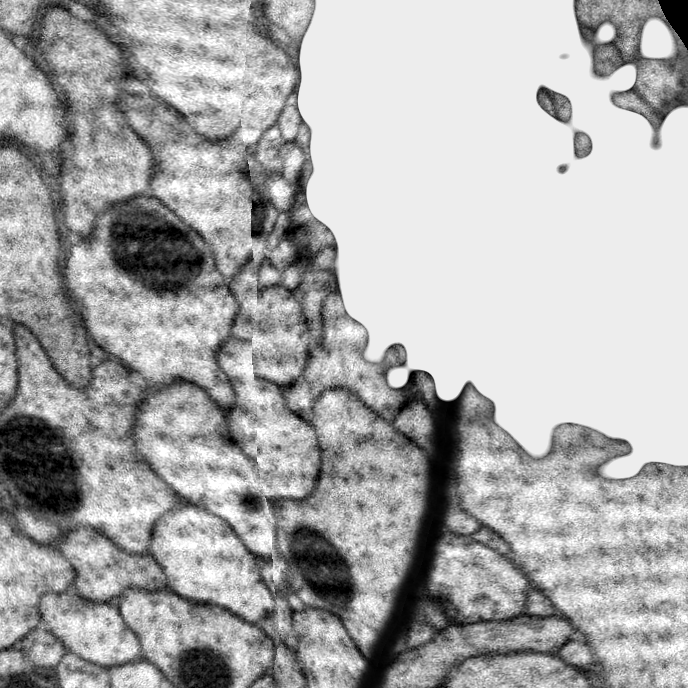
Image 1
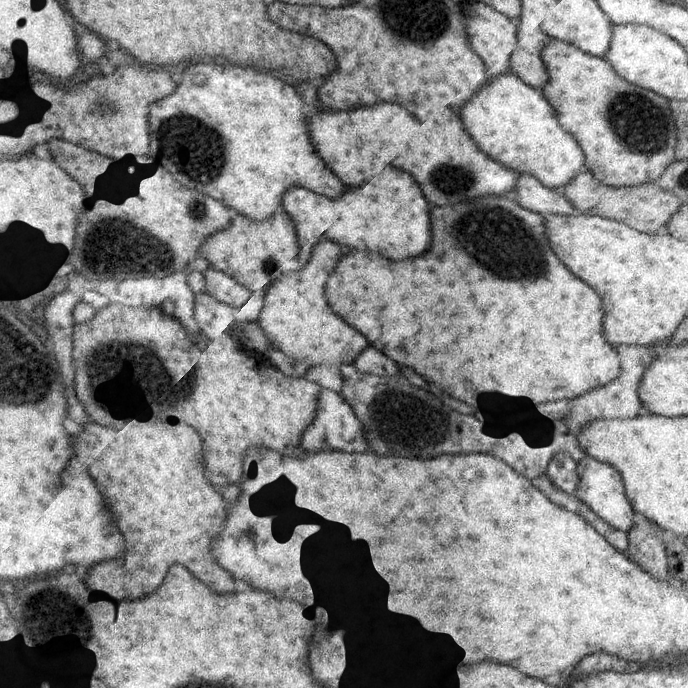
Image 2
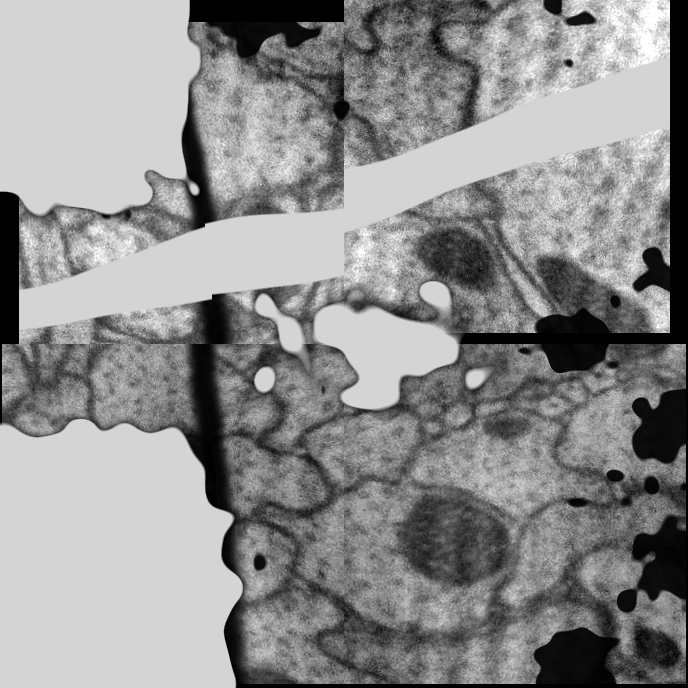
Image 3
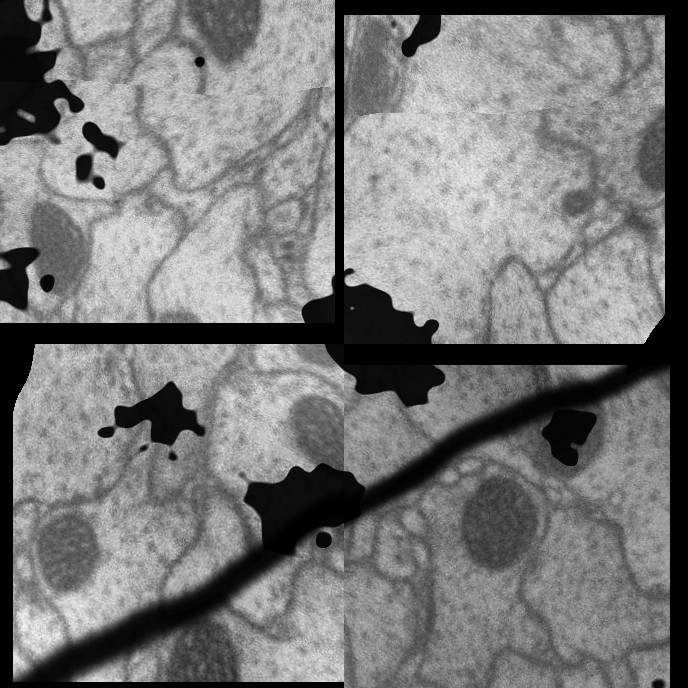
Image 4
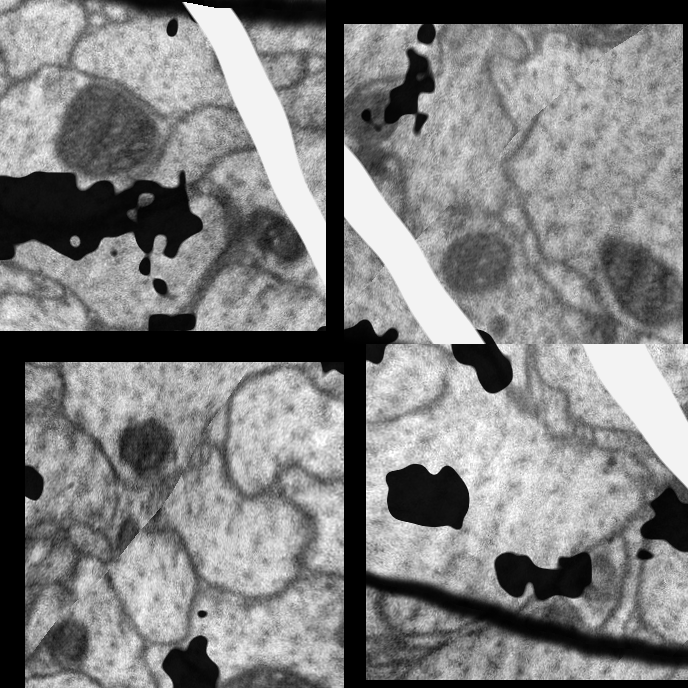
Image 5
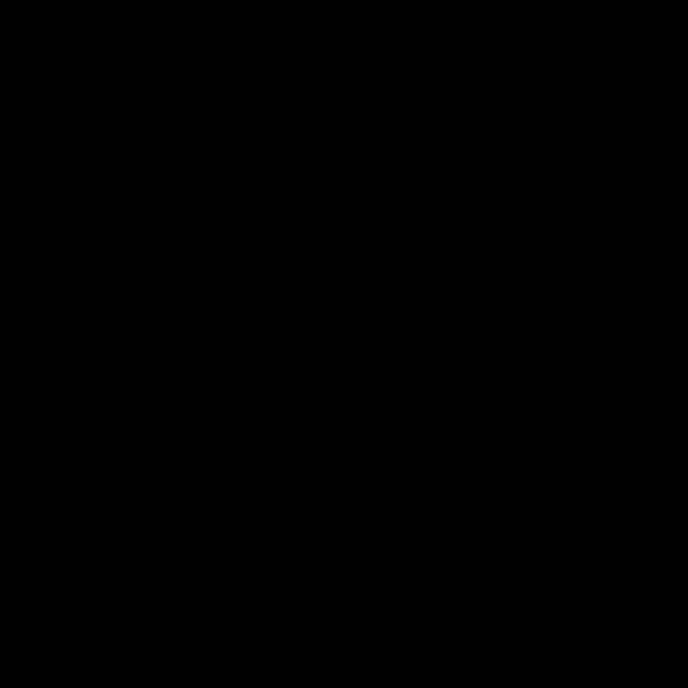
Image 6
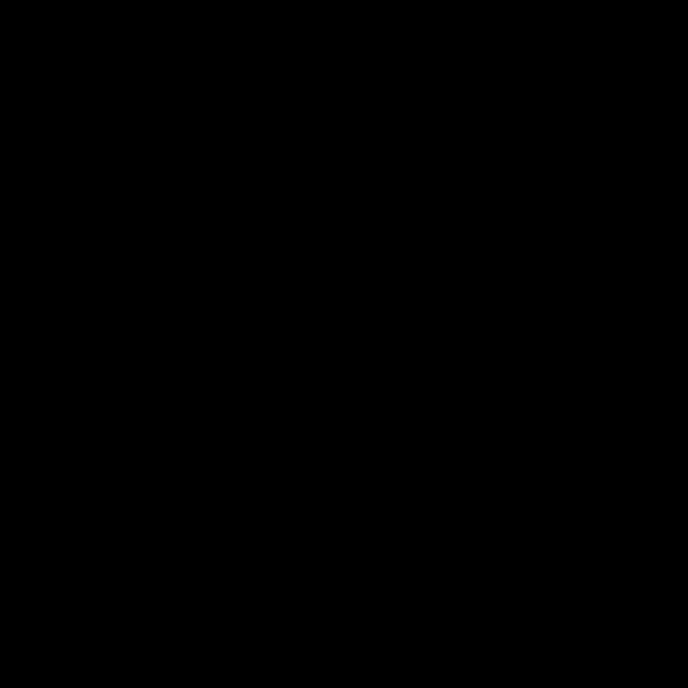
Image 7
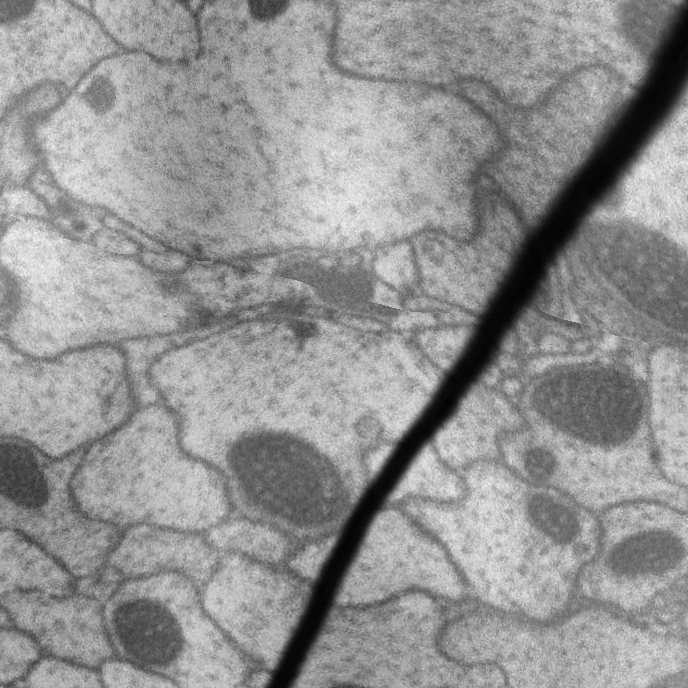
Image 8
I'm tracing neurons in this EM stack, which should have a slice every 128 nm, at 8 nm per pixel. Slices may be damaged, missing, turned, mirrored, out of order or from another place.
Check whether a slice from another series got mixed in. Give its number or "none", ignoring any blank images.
none

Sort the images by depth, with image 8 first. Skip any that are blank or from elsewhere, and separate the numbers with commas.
8, 4, 2, 1, 3, 5

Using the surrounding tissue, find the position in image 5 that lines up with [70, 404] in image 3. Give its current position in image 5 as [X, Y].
[50, 400]

